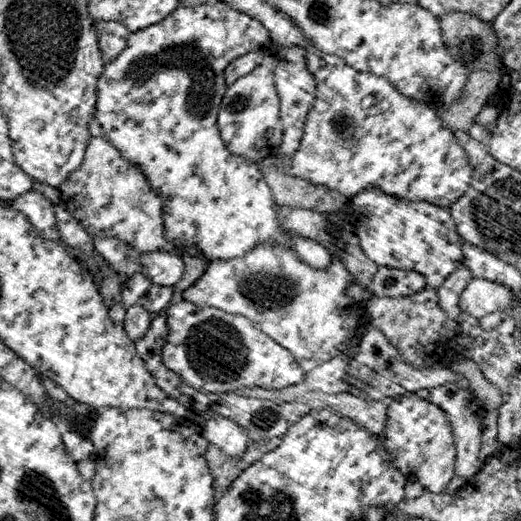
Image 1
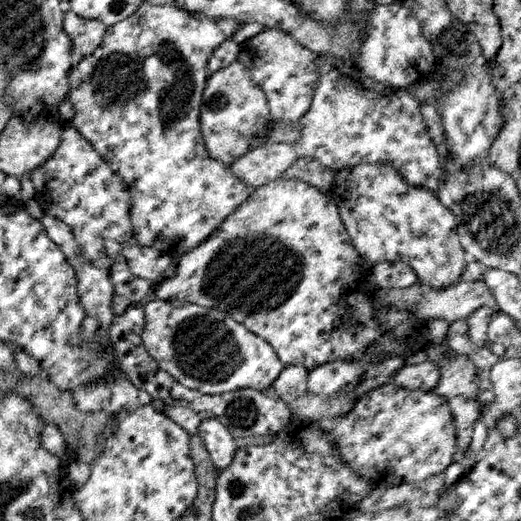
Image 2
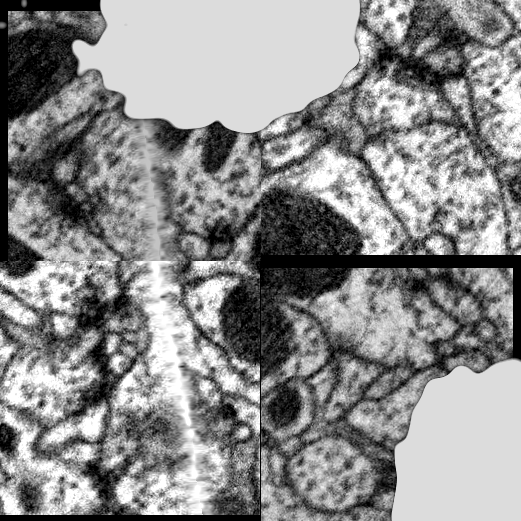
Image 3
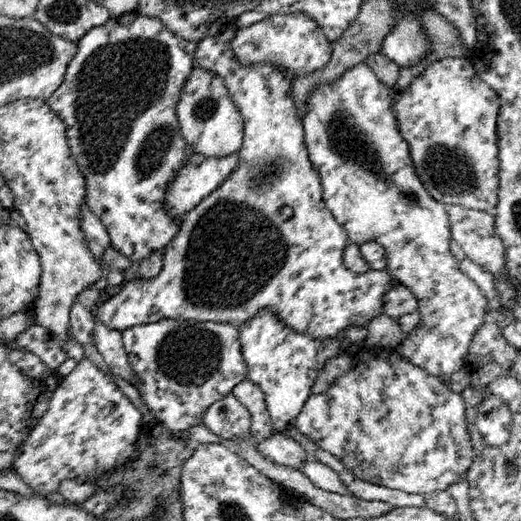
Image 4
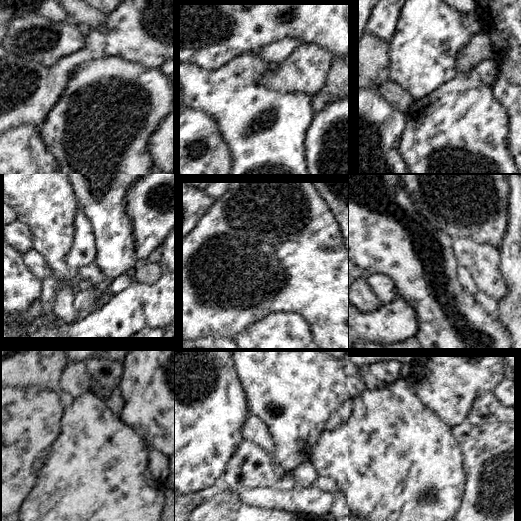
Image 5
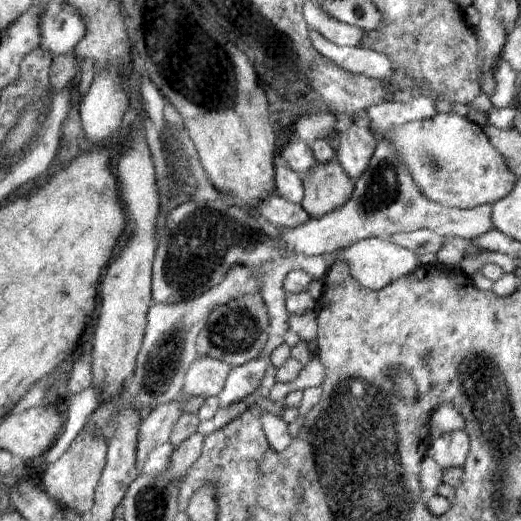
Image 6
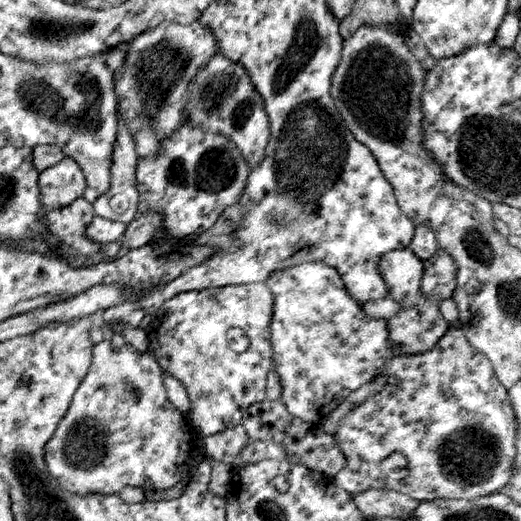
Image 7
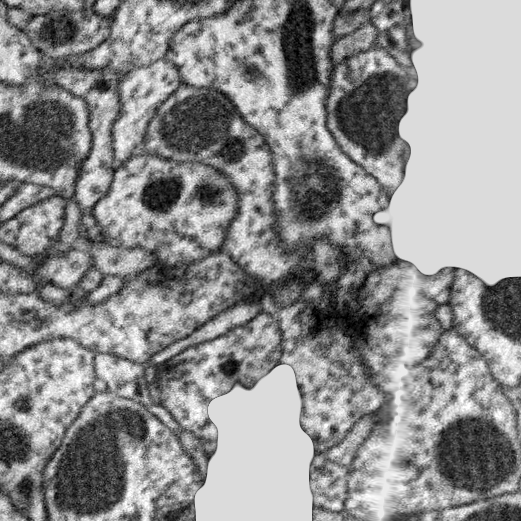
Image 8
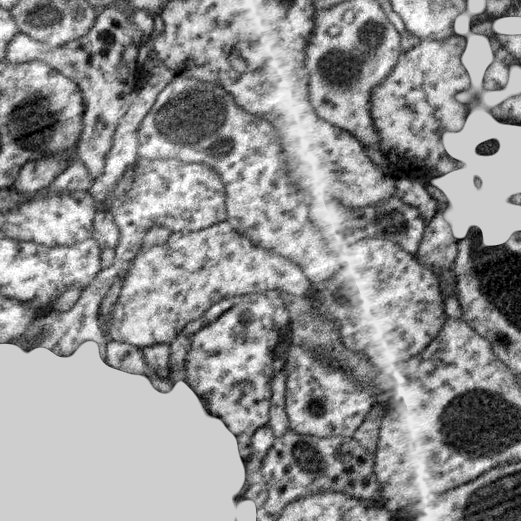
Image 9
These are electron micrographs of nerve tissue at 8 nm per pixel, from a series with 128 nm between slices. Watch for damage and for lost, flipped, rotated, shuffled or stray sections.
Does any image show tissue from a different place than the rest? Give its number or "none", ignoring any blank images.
6

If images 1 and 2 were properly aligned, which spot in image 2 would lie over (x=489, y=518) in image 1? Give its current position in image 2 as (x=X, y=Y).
(x=481, y=505)

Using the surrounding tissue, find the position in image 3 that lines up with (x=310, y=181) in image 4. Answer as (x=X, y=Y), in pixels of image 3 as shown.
(x=369, y=169)

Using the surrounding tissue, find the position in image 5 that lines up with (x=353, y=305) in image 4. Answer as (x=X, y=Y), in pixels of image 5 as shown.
(x=369, y=339)

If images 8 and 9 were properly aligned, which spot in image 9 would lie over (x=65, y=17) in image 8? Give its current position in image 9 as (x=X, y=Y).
(x=55, y=1)

